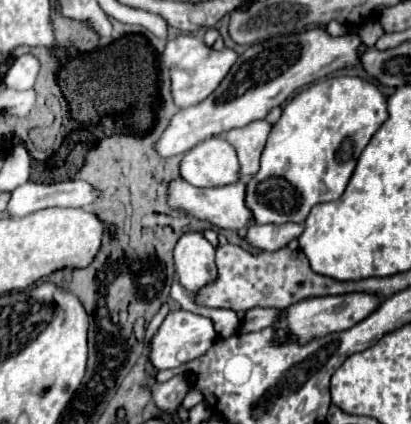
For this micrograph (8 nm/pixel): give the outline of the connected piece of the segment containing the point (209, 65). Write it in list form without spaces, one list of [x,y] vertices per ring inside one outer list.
[[[179,35],[167,43],[167,49],[163,53],[163,63],[171,71],[171,93],[177,103],[177,107],[191,107],[201,101],[205,101],[223,81],[223,77],[229,73],[233,63],[237,61],[235,51],[213,51],[211,47],[205,47],[201,37],[195,35]]]

